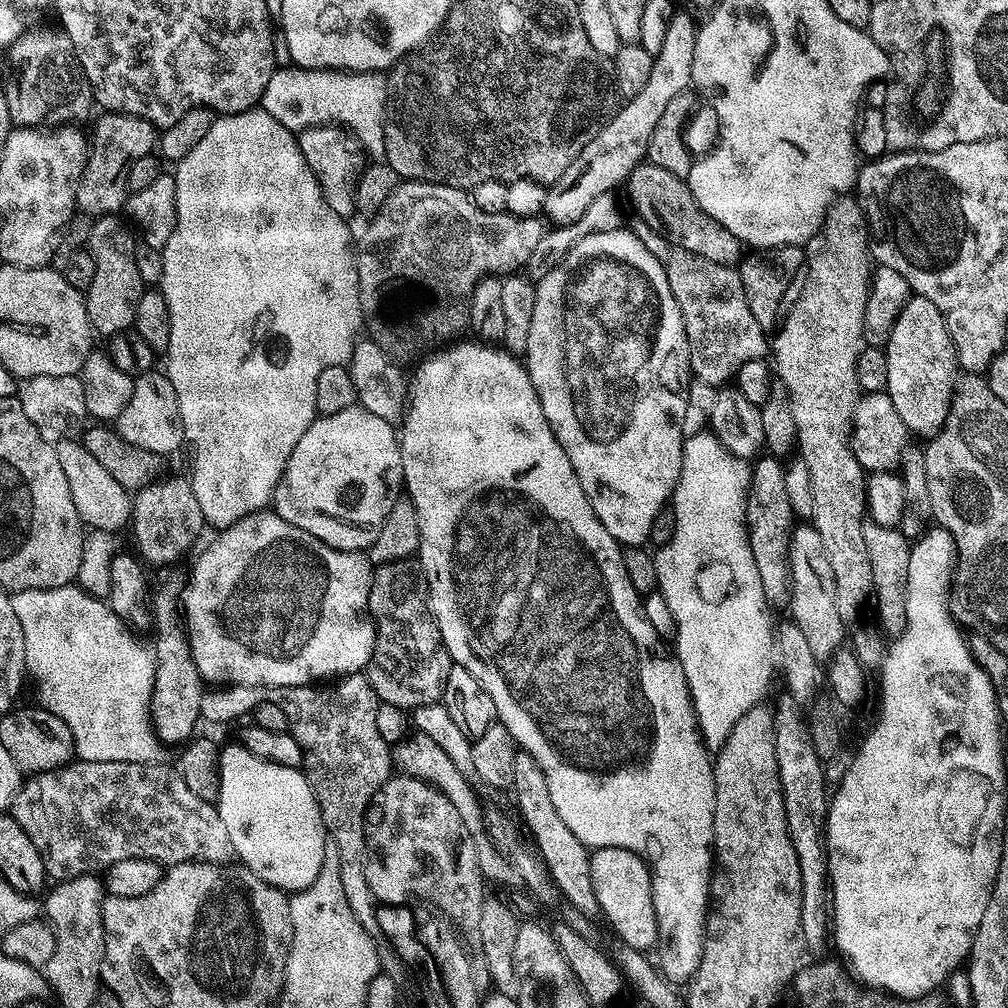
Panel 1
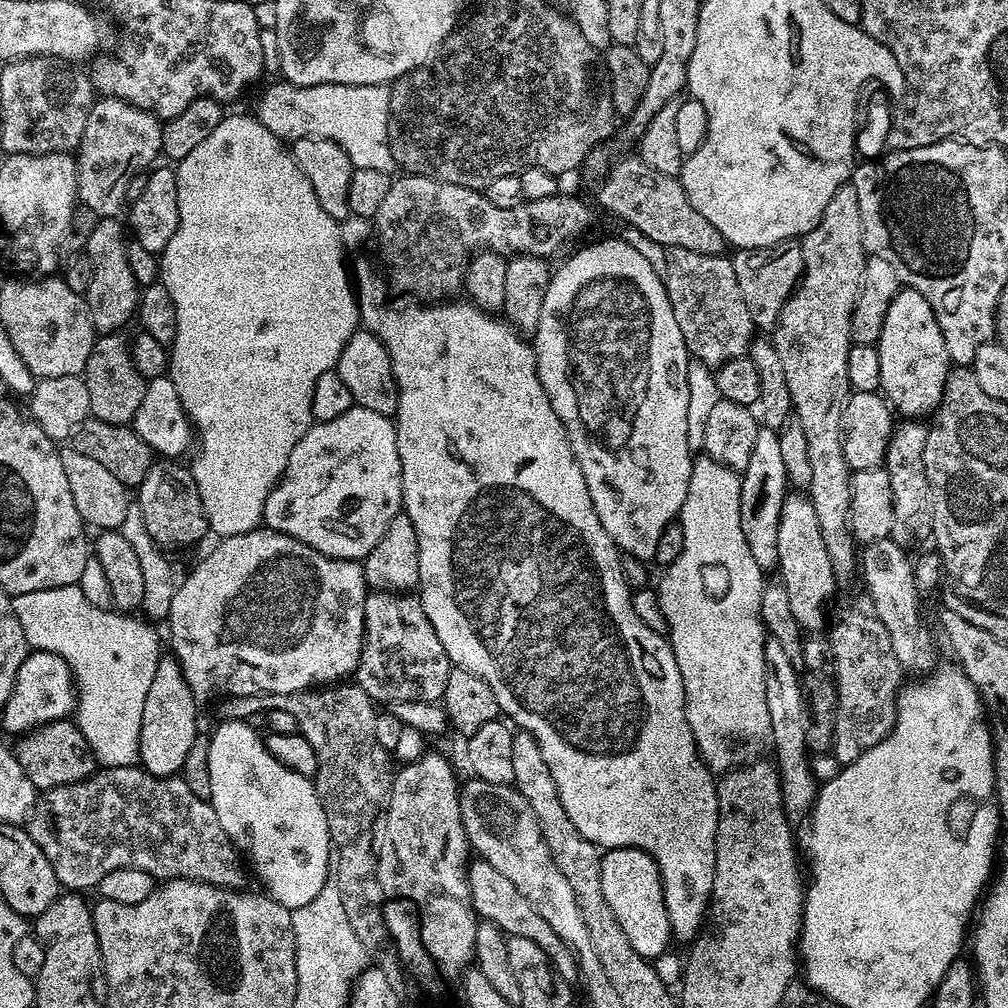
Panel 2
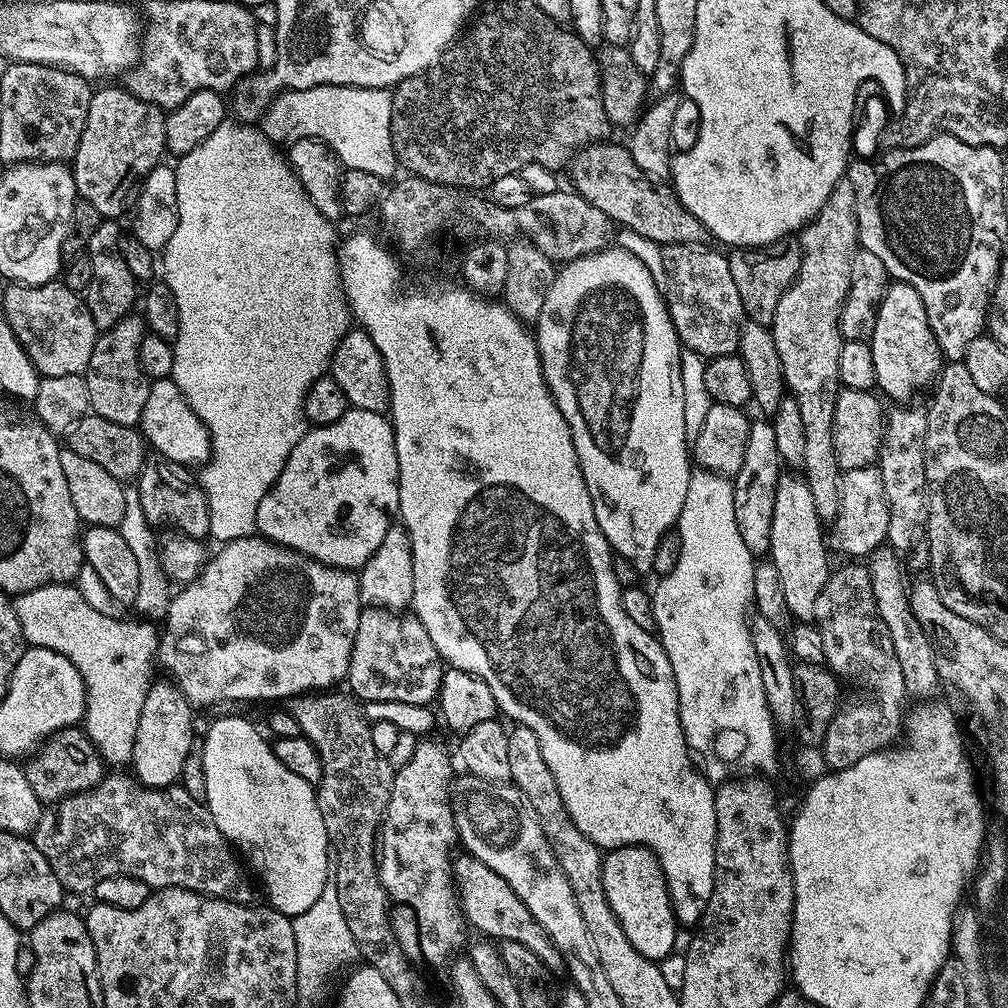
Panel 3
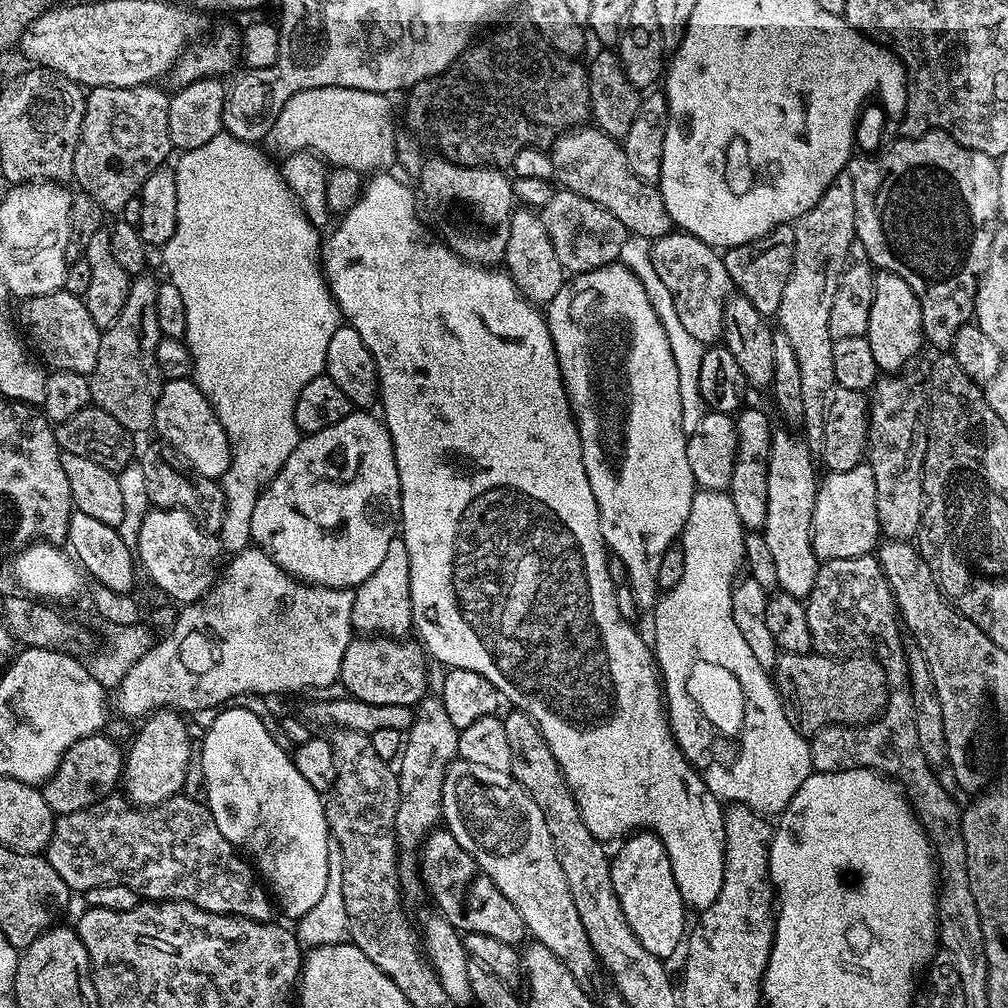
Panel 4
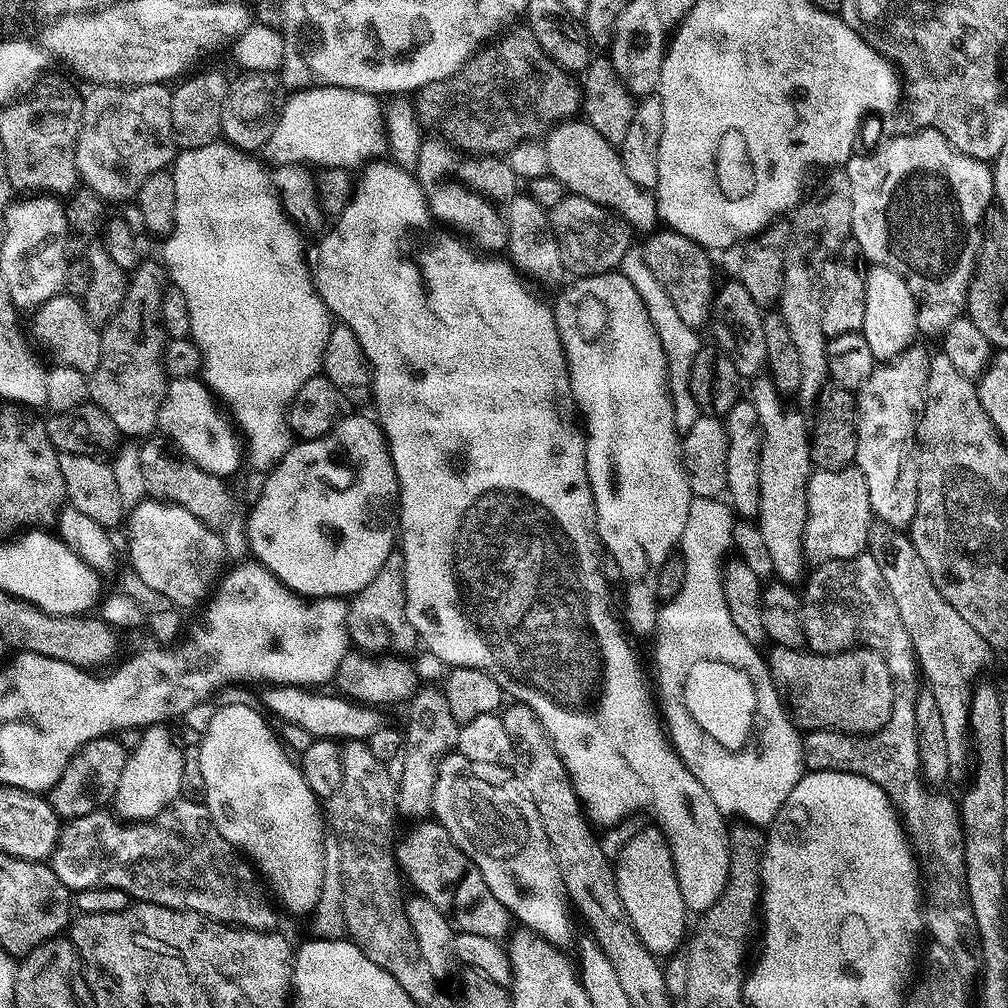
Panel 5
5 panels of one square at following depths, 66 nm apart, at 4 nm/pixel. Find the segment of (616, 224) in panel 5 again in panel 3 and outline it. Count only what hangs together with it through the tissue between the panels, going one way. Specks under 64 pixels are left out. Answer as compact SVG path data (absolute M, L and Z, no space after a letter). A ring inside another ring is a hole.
M561 188L550 194L533 195L518 214L520 224L529 230L528 238L555 263L565 264L580 257L602 252L614 243L618 226L608 214L593 206L574 190Z

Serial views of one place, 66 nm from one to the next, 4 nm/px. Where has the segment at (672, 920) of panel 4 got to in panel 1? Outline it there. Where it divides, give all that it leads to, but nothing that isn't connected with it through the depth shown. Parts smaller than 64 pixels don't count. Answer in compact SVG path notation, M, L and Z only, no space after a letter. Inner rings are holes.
M598 848L590 855L590 878L594 878L594 894L598 894L598 906L603 919L608 919L610 927L616 931L624 948L633 948L647 953L648 948L655 949L660 940L658 918L654 912L654 898L652 897L652 873L649 865L638 854L625 848Z

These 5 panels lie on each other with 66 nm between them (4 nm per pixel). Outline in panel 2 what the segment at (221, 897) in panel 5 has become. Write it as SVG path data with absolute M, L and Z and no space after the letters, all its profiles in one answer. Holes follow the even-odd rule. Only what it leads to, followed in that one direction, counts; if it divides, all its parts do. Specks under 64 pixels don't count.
M140 766L101 767L99 770L93 772L91 776L85 778L85 780L79 780L66 786L47 789L37 799L36 807L33 808L31 816L26 821L26 827L30 838L34 838L34 842L38 842L38 850L42 850L42 854L46 854L46 862L50 862L50 866L54 866L54 874L58 878L58 882L68 890L84 890L80 888L95 889L97 884L102 881L102 878L106 877L106 874L119 868L137 868L140 871L145 871L146 874L154 876L160 882L165 880L200 880L204 884L213 884L219 888L235 889L239 889L243 885L240 884L244 880L244 872L240 869L240 860L242 862L241 853L237 851L231 838L227 836L221 823L218 822L218 815L212 809L211 803L202 798L198 798L186 786L186 782L179 775L152 776Z

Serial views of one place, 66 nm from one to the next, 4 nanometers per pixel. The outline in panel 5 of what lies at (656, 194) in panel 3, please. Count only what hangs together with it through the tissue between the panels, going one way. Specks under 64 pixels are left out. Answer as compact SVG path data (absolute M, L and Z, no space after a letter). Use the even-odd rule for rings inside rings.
M583 118L561 120L559 124L554 124L548 129L543 141L550 161L548 175L558 178L558 182L562 182L564 189L571 195L589 199L590 202L598 203L608 208L609 211L616 212L617 215L626 220L629 229L636 231L637 228L638 231L644 232L643 234L648 234L657 227L655 195L649 189L639 188L634 182L630 182L630 178L627 177L626 170L620 161L619 151L613 145L608 144L598 134L598 130L594 130L594 126L588 124L587 120Z

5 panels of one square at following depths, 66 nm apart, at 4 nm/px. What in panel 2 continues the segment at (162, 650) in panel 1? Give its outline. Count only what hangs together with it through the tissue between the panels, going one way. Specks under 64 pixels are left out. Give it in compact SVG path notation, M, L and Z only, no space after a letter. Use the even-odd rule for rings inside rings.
M161 655L158 666L154 670L154 682L150 682L150 690L146 690L146 706L142 706L139 763L144 771L152 776L174 776L181 771L186 754L189 753L190 746L198 735L196 704L198 704L198 697L190 690L180 669L180 663L171 655Z

